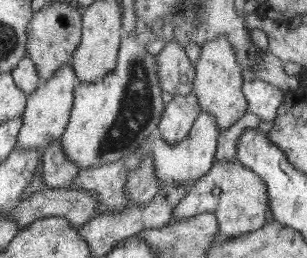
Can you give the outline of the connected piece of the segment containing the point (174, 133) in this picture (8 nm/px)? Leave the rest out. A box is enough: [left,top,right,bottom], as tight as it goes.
[158,95,201,144]

